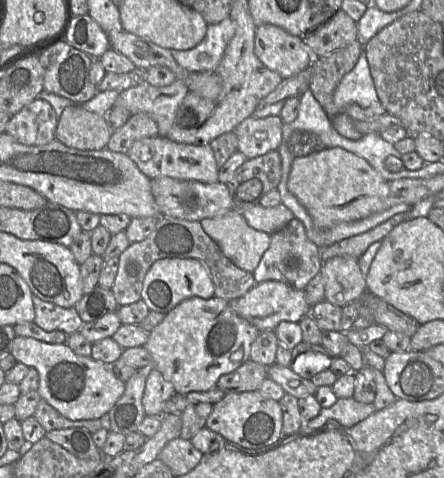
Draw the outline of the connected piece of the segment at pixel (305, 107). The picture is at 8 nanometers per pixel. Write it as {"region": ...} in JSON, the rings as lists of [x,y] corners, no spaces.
{"region":[[[308,88],[300,96],[300,104],[297,118],[291,123],[284,123],[282,127],[282,141],[287,143],[295,130],[323,130],[337,133],[332,126],[329,117]]]}

